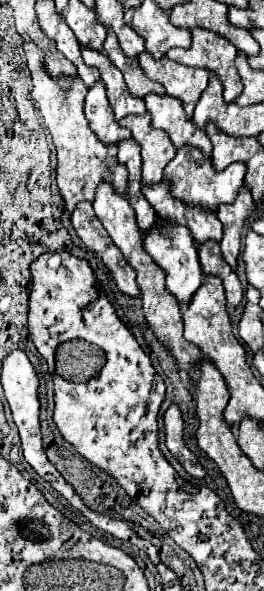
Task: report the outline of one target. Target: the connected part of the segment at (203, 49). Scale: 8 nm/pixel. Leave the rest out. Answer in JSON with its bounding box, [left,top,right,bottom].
[167,28,243,102]

